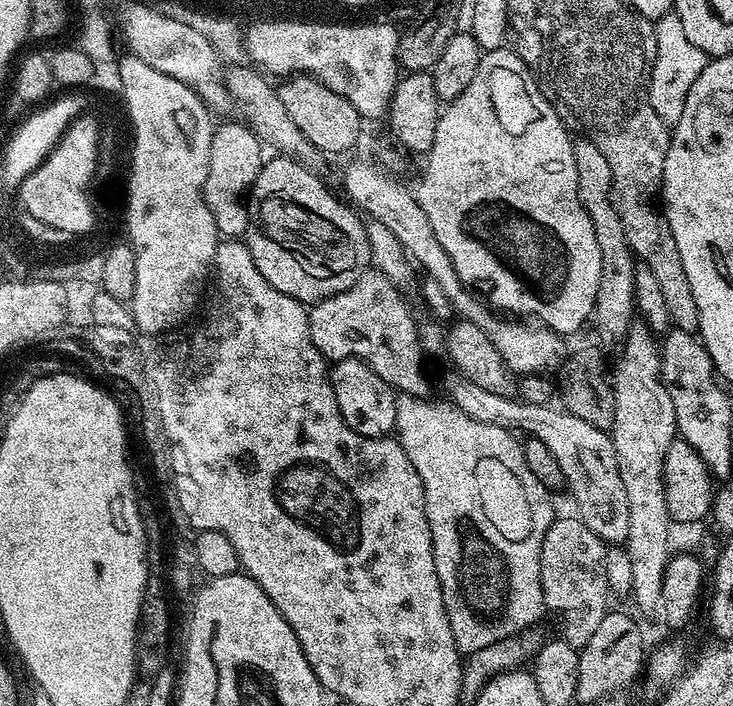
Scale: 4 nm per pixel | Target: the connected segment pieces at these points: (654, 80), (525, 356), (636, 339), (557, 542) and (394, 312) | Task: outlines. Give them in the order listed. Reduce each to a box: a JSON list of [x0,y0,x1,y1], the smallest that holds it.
[[648,10,709,126],[458,290,565,374],[610,322,677,612],[540,515,610,648],[308,270,429,398]]

